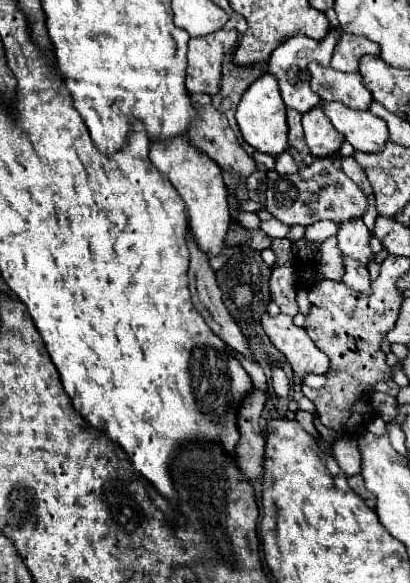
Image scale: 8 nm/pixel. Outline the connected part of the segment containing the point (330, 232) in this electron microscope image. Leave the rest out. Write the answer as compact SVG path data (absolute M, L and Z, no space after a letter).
M316 222L316 224L306 226L304 240L308 240L308 242L316 242L316 244L322 244L326 238L336 236L338 230L340 230L340 224L338 224L338 222Z

